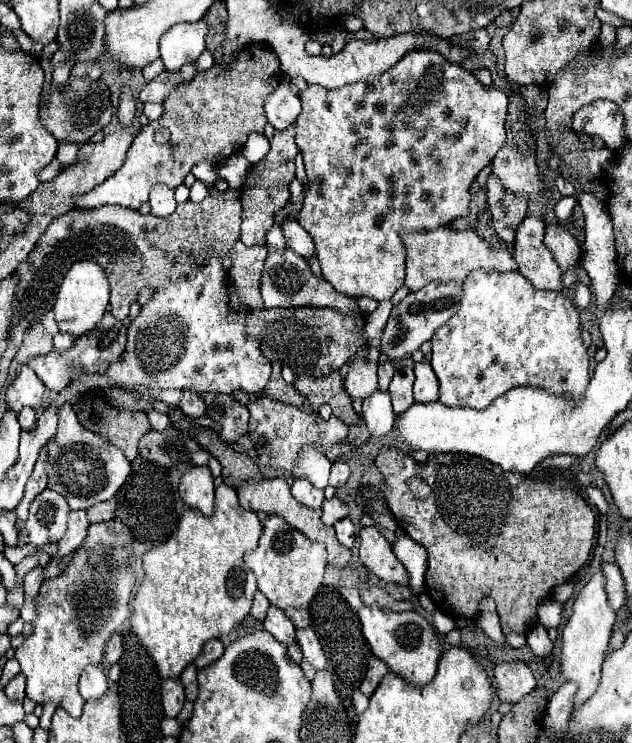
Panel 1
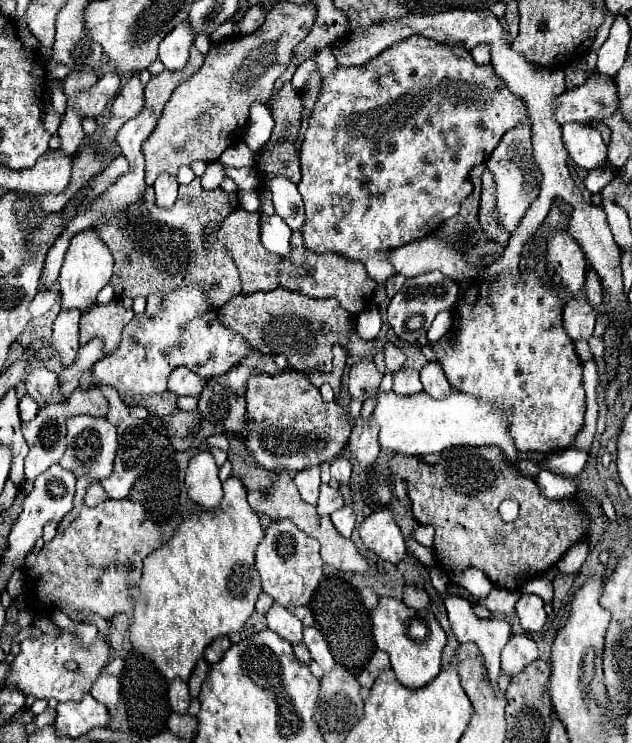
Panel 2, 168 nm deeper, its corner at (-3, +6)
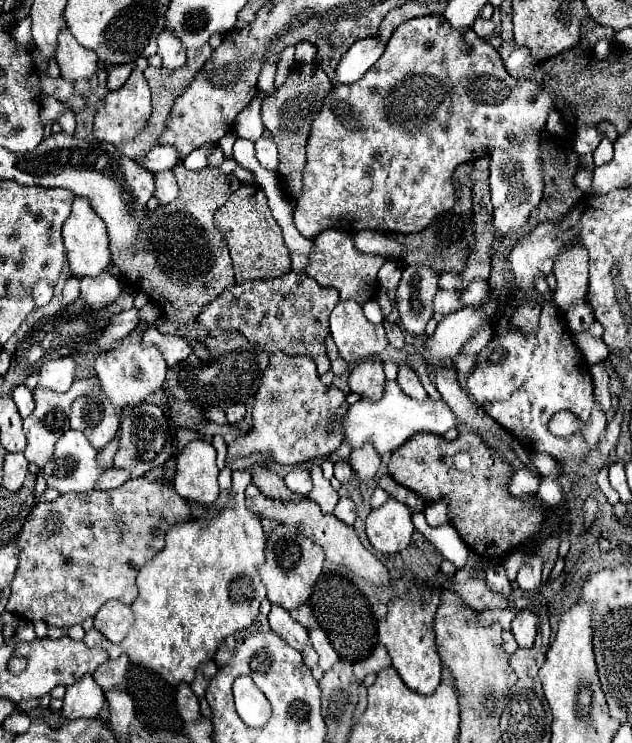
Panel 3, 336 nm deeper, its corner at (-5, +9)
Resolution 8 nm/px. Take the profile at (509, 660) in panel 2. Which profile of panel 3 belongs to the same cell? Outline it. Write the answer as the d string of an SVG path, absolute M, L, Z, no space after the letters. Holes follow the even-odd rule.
M519 611L511 623L511 633L519 647L533 647L537 635L537 615L533 611Z

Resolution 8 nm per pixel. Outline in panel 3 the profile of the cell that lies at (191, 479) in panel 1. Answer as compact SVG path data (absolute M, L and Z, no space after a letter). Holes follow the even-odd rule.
M199 439L191 441L183 453L177 457L175 471L175 491L191 501L201 505L211 505L219 497L217 475L219 469L215 465L215 449L211 443Z

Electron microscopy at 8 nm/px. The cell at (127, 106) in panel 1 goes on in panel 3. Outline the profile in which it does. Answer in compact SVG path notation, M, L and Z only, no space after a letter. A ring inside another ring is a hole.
M133 69L131 77L127 79L127 83L117 89L117 91L109 91L103 99L103 103L97 107L97 115L95 115L95 125L93 125L93 135L99 141L111 143L111 145L119 145L123 141L129 141L135 137L135 133L139 133L147 119L151 115L151 99L149 99L149 85L147 79L143 75L143 71Z

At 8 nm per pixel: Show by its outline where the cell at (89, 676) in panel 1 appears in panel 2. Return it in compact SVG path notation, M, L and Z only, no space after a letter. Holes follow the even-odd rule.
M99 674L99 678L95 680L95 686L91 688L91 696L105 704L110 713L111 719L117 713L126 712L125 705L121 703L122 697L119 693L119 678L115 676L107 676L107 674Z

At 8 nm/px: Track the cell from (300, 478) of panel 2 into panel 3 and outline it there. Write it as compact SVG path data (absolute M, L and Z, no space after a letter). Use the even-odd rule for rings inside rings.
M307 467L291 469L291 473L285 477L285 483L293 493L299 493L303 497L307 497L309 491L313 489L313 481L309 479L309 469Z

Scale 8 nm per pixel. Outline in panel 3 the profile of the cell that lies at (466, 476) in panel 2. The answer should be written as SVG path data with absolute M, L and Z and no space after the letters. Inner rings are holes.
M473 431L461 433L455 441L445 441L443 437L429 433L415 435L409 443L393 451L389 475L403 487L417 493L425 503L435 503L437 499L445 501L451 525L457 529L467 547L479 557L505 557L513 547L539 539L545 521L543 501L535 495L513 497L509 493L513 467L503 461L497 451L487 447L481 435ZM459 451L467 451L471 455L473 465L469 471L455 469L453 455Z

